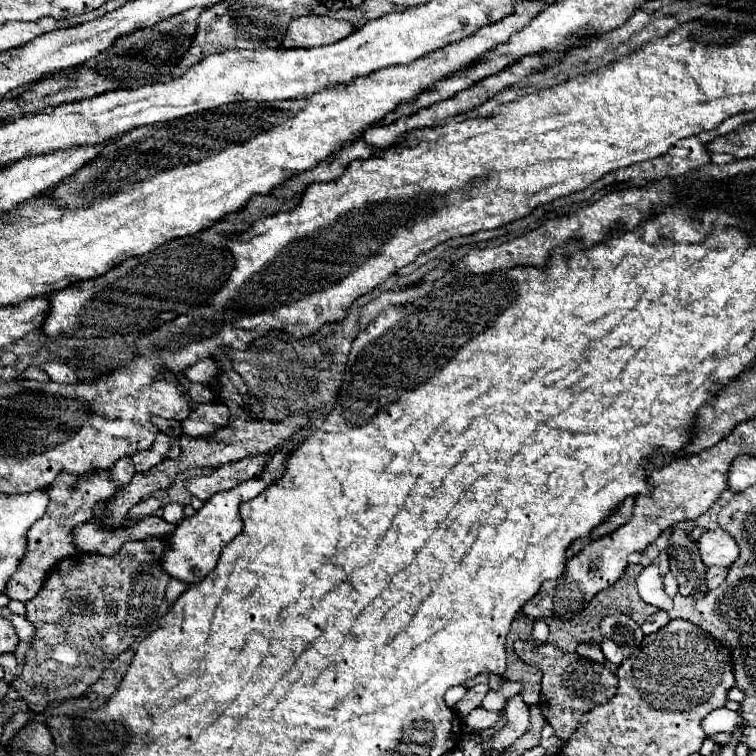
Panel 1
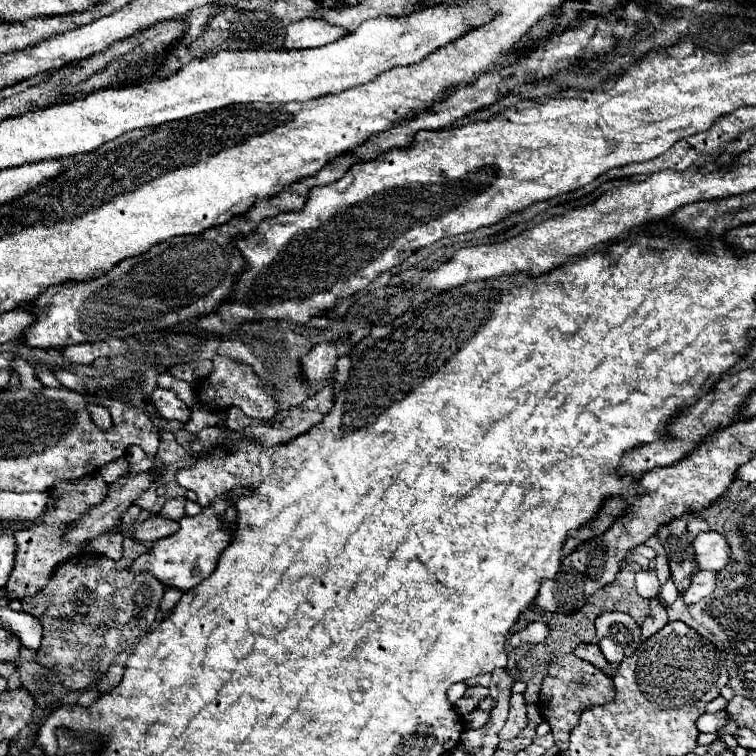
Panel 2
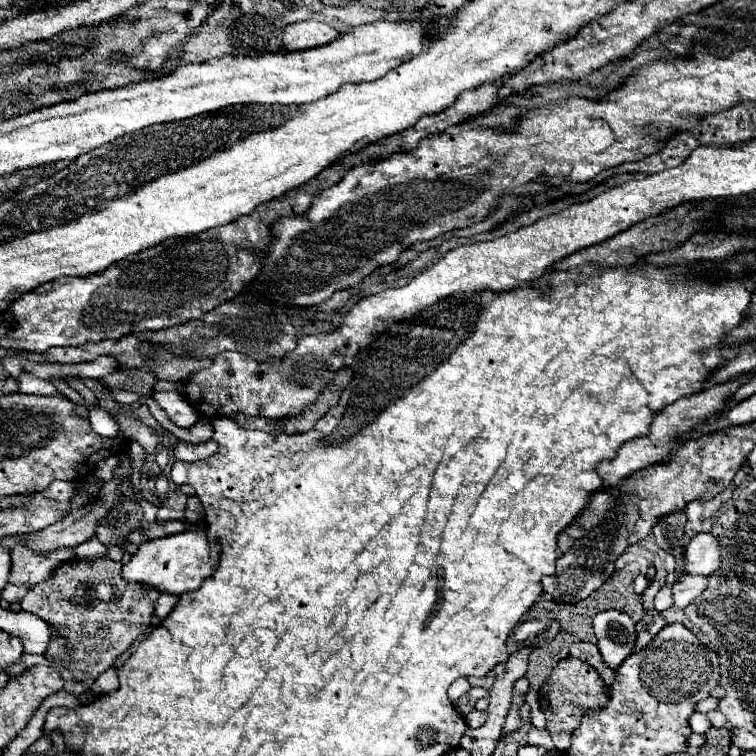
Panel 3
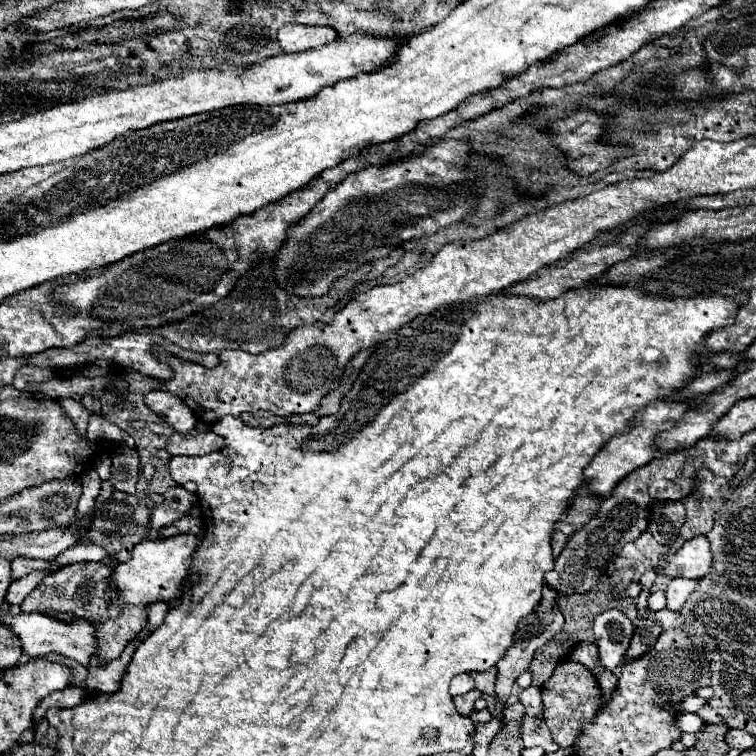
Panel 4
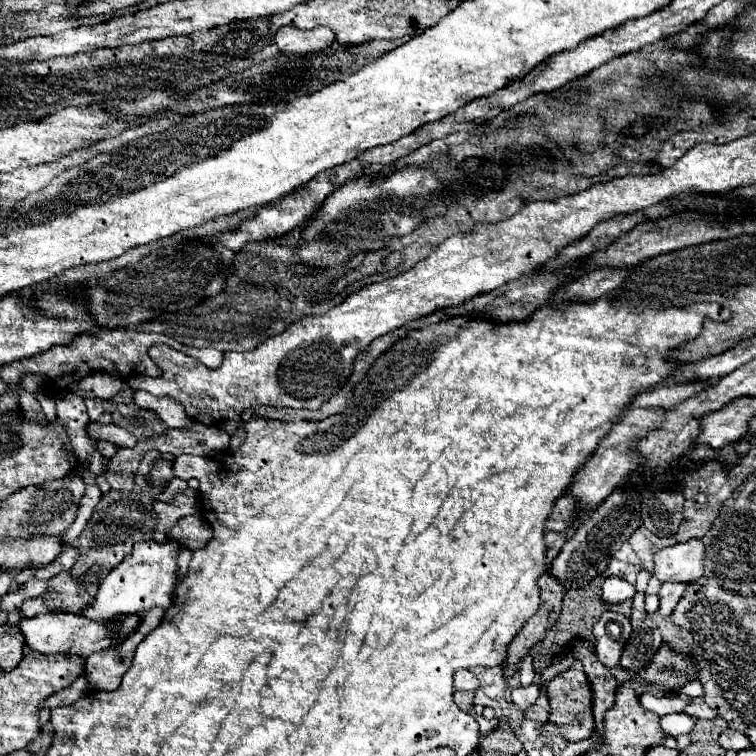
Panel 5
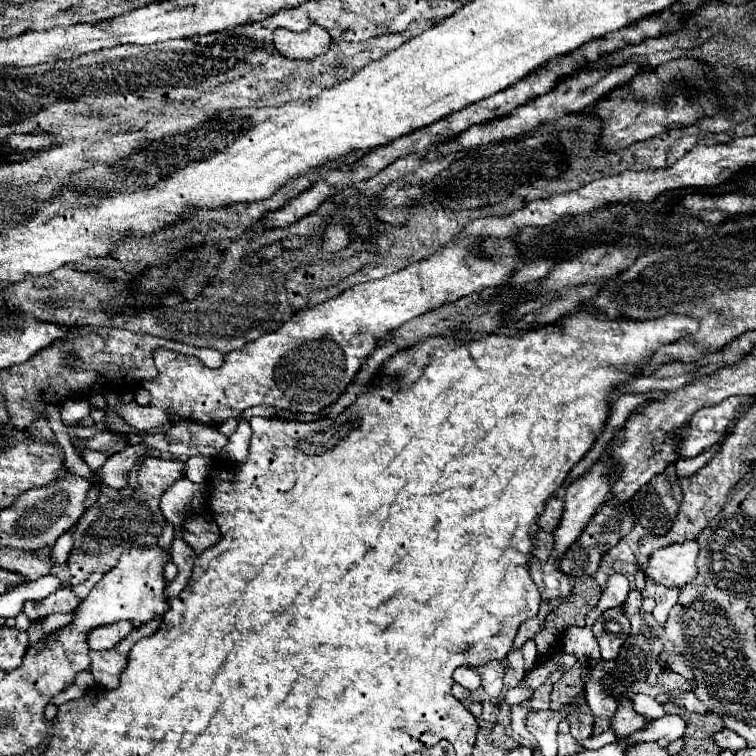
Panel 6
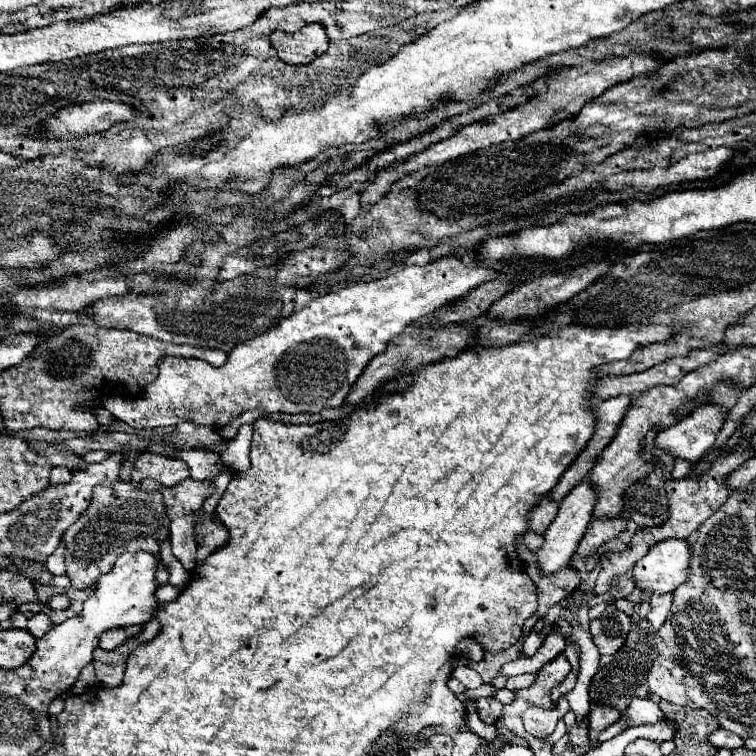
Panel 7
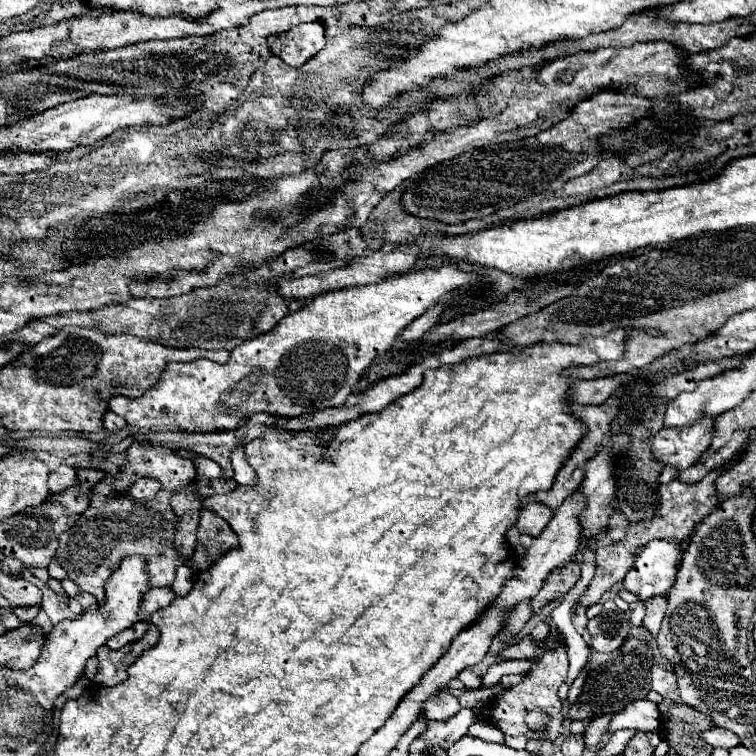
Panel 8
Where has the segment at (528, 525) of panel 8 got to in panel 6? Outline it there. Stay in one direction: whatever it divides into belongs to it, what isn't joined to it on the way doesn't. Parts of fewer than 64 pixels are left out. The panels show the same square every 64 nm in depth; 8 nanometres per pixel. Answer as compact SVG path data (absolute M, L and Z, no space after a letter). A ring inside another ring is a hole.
M552 498L548 500L544 514L540 516L540 528L546 532L552 532L558 528L560 520L562 520L562 510L564 510L564 500L562 498Z

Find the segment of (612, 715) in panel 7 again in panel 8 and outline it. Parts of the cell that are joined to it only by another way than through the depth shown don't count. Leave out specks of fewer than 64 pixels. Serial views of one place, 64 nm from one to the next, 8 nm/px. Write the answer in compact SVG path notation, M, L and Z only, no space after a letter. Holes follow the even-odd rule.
M602 714L602 716L592 718L592 722L588 724L588 728L586 728L586 732L584 732L586 748L594 748L594 746L600 742L600 738L602 738L602 734L606 732L606 728L608 728L608 724L610 724L612 718L614 718L612 714Z

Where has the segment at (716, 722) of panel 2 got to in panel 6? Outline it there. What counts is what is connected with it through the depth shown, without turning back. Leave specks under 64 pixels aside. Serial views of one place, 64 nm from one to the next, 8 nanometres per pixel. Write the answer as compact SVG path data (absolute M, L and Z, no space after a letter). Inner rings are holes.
M666 714L658 720L654 720L646 730L640 730L636 734L632 734L632 738L626 740L626 744L630 742L656 742L660 738L668 738L668 740L678 740L684 736L684 730L686 730L686 722L680 718L680 716L672 716L672 714Z

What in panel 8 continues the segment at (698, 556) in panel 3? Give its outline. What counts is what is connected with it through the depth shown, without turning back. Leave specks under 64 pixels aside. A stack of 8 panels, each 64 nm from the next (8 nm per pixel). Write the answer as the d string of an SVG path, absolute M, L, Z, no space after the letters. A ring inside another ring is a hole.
M652 540L636 558L636 566L626 574L626 590L634 592L642 602L650 596L666 594L676 584L680 554L678 542Z

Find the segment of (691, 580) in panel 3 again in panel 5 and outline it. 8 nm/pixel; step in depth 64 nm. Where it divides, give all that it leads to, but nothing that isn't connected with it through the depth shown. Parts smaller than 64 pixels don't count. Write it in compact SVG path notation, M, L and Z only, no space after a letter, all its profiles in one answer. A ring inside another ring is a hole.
M666 582L660 588L660 592L658 592L658 596L660 596L660 612L664 616L672 614L672 610L678 604L678 600L684 596L686 588L688 588L688 584L684 584L684 582Z

